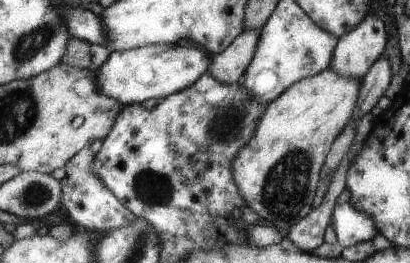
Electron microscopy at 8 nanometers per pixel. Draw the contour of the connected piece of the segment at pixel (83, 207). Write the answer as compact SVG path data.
M87 147L79 151L66 163L64 168L67 175L60 181L62 186L60 206L67 209L69 220L75 223L76 227L100 233L113 231L113 229L121 229L121 227L133 223L135 215L129 211L127 205L93 171L92 163L95 161L95 158L96 154L91 151L90 147Z

